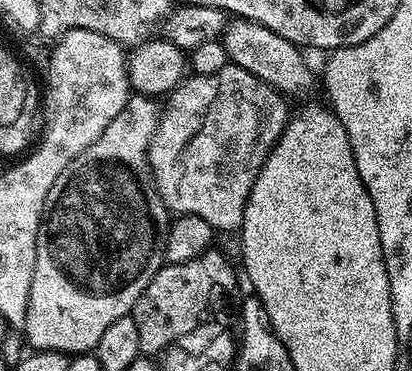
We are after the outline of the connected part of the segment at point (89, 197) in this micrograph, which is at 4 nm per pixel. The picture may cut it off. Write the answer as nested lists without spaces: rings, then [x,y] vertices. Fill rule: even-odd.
[[[139,94],[129,95],[126,106],[102,130],[102,134],[62,174],[58,174],[58,179],[54,186],[50,186],[50,194],[46,194],[46,202],[42,210],[42,222],[38,226],[38,238],[36,239],[36,257],[34,258],[34,282],[30,282],[30,302],[26,306],[26,318],[22,335],[28,339],[28,348],[46,352],[54,350],[55,352],[66,352],[69,354],[88,354],[98,346],[98,338],[102,338],[102,333],[106,331],[118,318],[129,315],[132,308],[138,302],[138,298],[150,286],[150,278],[158,274],[158,270],[163,268],[166,261],[164,258],[164,247],[168,237],[168,225],[170,223],[170,213],[168,208],[162,202],[162,198],[156,193],[156,185],[152,179],[152,170],[148,167],[148,147],[152,144],[152,137],[156,135],[156,123],[160,120],[160,108],[157,101],[150,96],[141,96]]]

